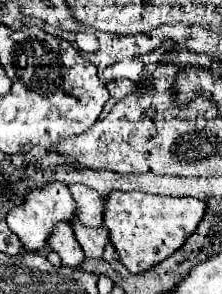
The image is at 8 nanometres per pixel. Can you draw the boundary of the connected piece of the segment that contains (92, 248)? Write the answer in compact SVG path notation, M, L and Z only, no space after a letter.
M72 220L72 228L74 228L74 236L80 242L84 254L88 258L100 258L108 240L108 230L104 226L100 228L92 228L92 226L84 226L78 220Z

